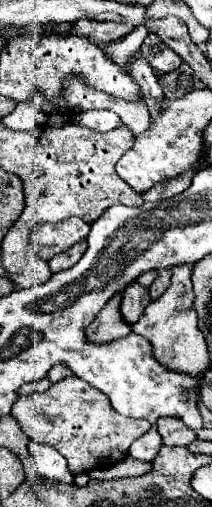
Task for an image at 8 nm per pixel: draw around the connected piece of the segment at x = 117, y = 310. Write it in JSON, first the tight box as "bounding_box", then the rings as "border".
{"bounding_box":[87,291,131,343],"border":[[[123,291],[113,295],[113,299],[109,299],[109,303],[97,313],[95,321],[87,327],[87,337],[91,341],[105,343],[105,341],[113,341],[131,333],[131,325],[125,323],[121,315],[121,295]]]}

